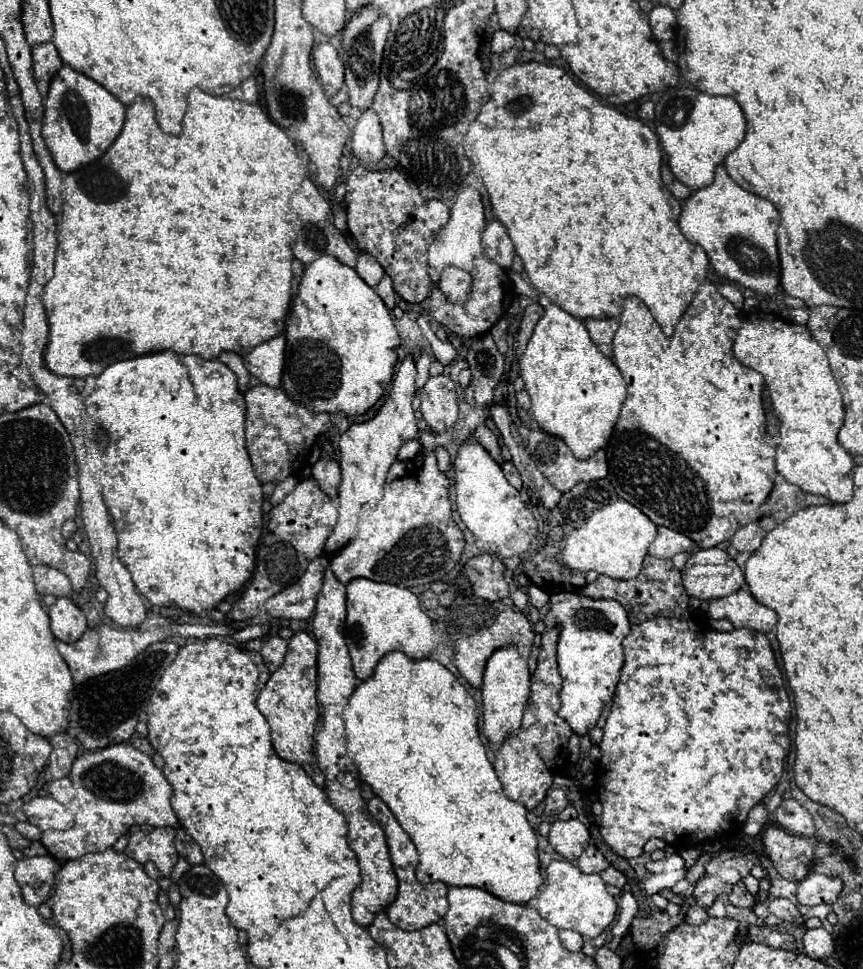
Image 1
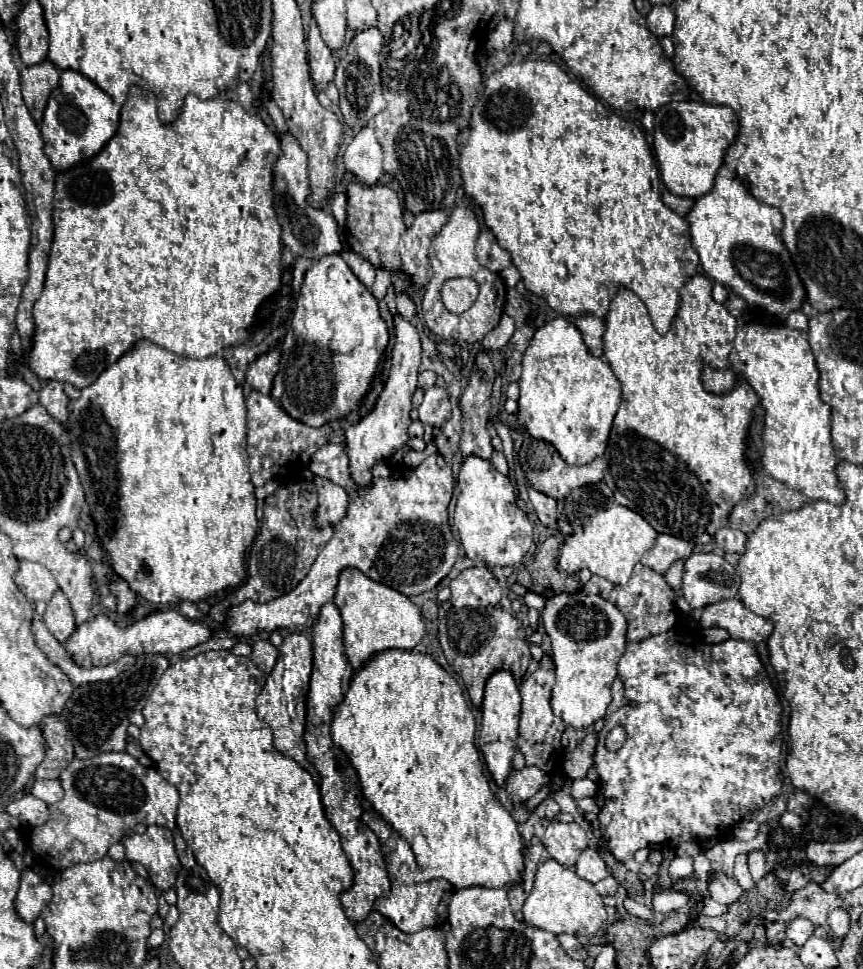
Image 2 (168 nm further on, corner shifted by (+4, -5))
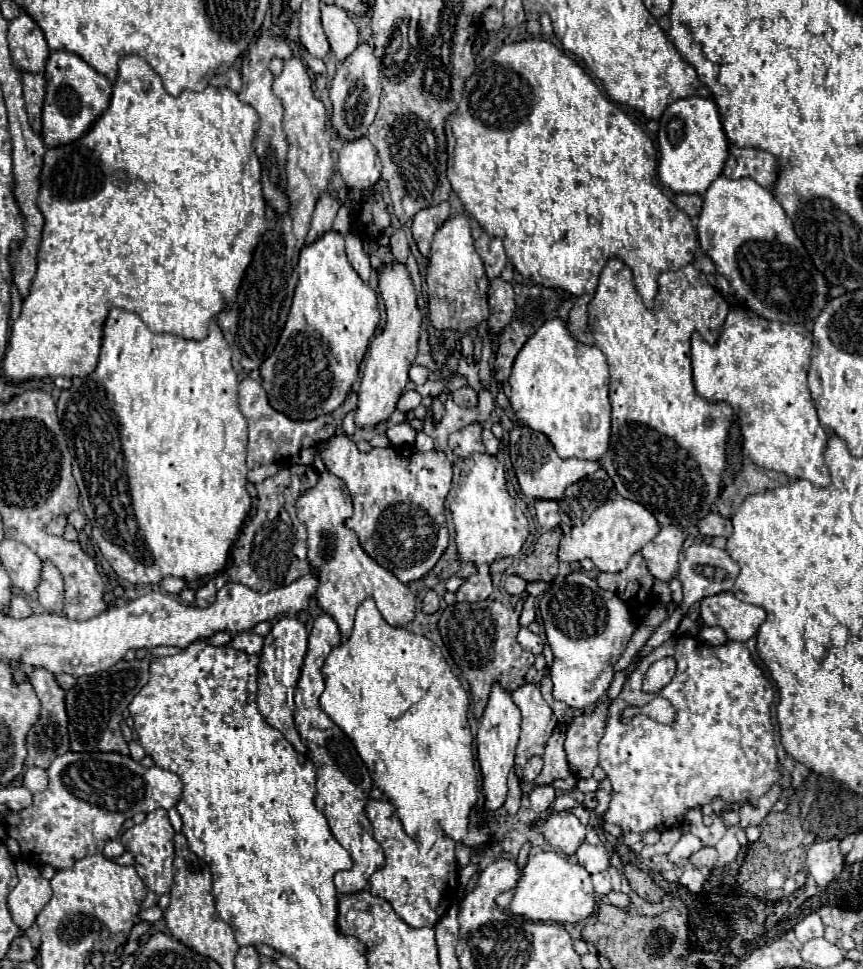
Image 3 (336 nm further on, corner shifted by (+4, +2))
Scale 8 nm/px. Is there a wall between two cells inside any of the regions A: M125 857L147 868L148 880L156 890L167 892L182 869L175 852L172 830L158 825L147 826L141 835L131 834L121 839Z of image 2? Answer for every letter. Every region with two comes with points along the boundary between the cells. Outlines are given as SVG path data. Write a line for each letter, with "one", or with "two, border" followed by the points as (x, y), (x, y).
A: one

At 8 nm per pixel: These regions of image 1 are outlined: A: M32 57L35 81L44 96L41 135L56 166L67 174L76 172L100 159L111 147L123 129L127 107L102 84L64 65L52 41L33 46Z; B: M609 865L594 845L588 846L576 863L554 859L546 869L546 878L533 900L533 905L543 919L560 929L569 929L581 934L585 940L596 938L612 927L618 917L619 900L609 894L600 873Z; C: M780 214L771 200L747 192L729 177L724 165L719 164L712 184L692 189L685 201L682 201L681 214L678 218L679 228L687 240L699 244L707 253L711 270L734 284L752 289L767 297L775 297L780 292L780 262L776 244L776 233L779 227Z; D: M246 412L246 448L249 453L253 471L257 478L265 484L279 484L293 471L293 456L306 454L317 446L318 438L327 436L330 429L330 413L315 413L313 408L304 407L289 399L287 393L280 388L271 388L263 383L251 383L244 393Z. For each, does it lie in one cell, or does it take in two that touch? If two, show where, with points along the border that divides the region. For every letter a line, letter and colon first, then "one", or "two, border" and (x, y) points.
A: two, border (64, 65), (51, 78), (45, 97)
B: two, border (576, 863), (585, 873), (599, 874)
C: one
D: one

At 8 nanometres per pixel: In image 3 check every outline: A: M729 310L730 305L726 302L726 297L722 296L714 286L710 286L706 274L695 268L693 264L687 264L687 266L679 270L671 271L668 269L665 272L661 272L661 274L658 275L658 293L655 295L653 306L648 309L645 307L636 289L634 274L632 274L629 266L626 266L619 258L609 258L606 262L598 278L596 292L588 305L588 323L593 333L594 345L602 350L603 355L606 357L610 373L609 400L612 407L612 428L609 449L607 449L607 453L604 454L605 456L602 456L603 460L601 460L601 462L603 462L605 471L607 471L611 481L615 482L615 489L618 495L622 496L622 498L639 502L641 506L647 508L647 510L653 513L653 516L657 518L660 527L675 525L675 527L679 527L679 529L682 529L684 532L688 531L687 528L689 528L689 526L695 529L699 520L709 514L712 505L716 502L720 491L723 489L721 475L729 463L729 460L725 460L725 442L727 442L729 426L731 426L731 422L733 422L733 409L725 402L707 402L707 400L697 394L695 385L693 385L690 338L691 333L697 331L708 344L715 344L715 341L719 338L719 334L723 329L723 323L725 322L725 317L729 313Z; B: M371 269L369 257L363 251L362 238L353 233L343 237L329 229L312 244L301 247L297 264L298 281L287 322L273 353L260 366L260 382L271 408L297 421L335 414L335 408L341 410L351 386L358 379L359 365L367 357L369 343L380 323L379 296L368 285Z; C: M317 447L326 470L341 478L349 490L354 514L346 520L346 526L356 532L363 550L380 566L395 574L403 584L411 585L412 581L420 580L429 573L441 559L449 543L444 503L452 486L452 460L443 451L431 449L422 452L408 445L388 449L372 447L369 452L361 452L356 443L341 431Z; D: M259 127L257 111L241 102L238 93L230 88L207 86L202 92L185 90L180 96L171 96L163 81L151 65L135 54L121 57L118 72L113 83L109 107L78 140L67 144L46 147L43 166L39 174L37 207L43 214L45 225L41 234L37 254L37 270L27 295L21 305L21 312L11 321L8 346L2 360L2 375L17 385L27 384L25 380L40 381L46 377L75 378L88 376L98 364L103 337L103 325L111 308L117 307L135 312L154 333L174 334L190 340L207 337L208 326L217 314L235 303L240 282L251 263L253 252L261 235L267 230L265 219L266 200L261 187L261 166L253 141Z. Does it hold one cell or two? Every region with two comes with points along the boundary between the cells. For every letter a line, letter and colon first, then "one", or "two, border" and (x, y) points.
A: one
B: two, border (344, 237), (346, 258), (354, 271), (367, 283)
C: one
D: one

